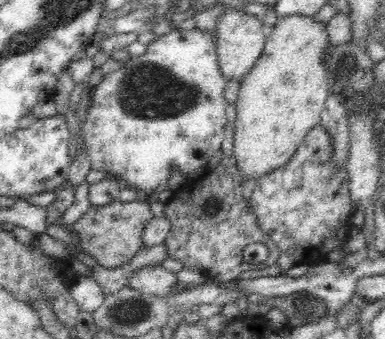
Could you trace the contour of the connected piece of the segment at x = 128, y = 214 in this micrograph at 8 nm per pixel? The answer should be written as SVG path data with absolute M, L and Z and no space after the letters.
M120 199L104 204L104 206L91 205L88 210L81 216L76 223L73 224L74 232L80 238L82 248L91 255L98 264L104 268L117 268L127 264L135 256L140 255L143 250L142 236L148 222L153 217L150 211L149 203L130 201L122 202Z

